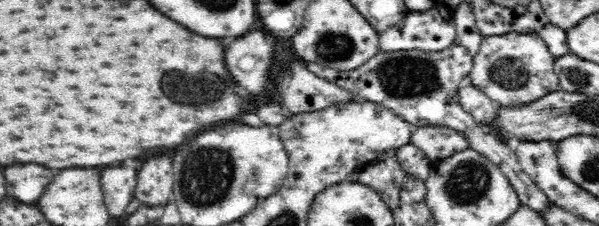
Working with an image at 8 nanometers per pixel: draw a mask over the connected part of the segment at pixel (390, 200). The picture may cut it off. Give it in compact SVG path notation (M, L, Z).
M393 148L379 154L377 160L365 164L346 178L347 181L359 182L375 189L390 209L399 206L401 185L407 174L399 165L395 152Z

